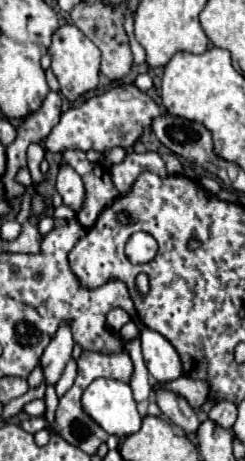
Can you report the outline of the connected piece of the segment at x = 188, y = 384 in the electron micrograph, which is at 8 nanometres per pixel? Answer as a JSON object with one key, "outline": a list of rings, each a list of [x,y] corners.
{"outline":[[[186,376],[172,380],[172,382],[166,382],[166,384],[156,384],[156,386],[166,386],[168,390],[184,396],[194,410],[198,410],[210,396],[210,384],[208,382],[186,378]]]}

